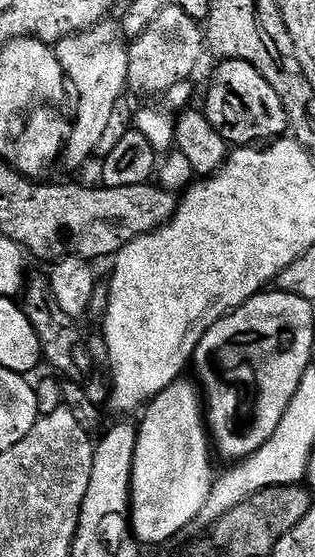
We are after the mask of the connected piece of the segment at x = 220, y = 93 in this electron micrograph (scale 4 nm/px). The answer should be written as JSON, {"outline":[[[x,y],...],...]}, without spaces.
{"outline":[[[221,60],[209,80],[209,93],[205,96],[203,111],[212,127],[222,136],[229,146],[253,146],[258,142],[272,142],[284,137],[289,132],[289,119],[283,110],[283,102],[271,86],[267,86],[267,78],[242,60]]]}

